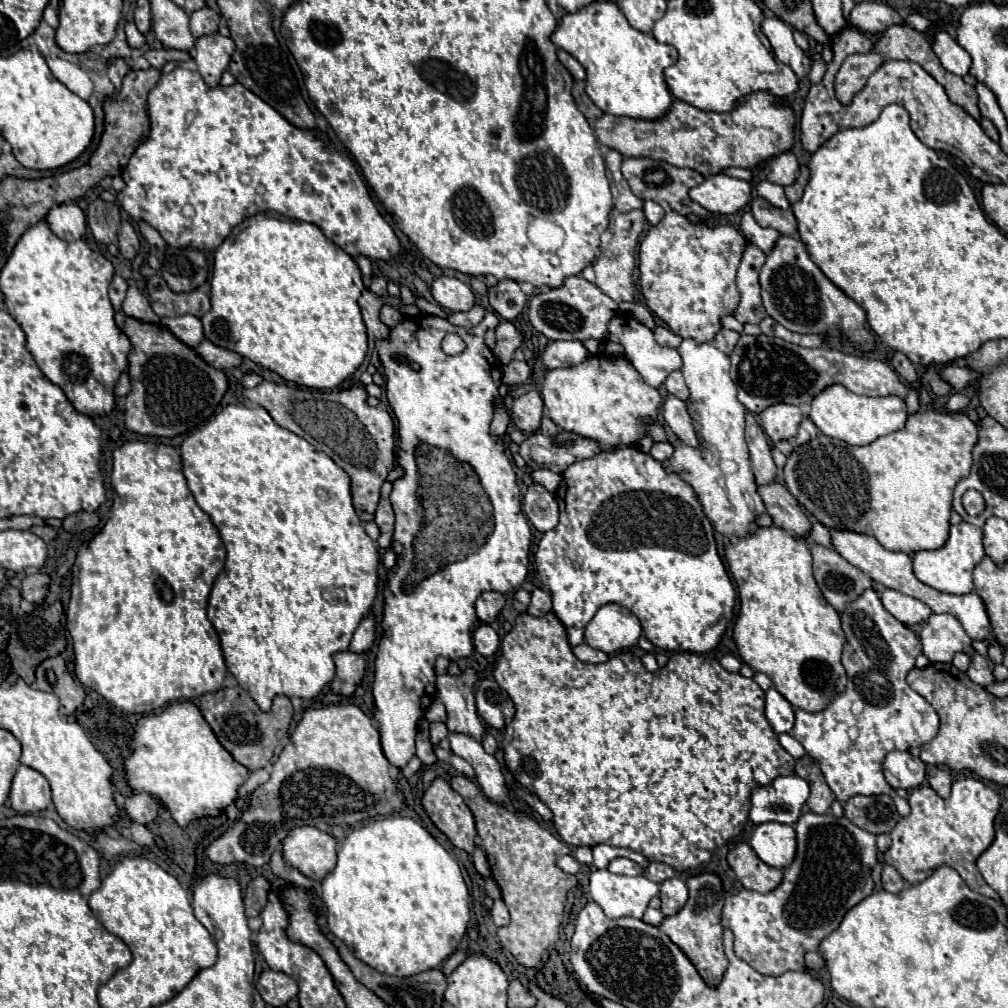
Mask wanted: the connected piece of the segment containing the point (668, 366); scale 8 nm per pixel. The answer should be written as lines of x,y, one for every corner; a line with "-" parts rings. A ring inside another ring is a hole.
618,314
618,316
614,316
610,320
610,324
608,324
608,334
606,334
606,338
602,342
616,342
616,344
624,346
626,360
636,368
636,372
642,376
642,380
648,386
652,386
652,388
658,388
672,370
680,370
682,368
680,354
676,350
672,350
672,348
662,348
654,340
654,332
650,328
646,328
642,322
638,322
630,314

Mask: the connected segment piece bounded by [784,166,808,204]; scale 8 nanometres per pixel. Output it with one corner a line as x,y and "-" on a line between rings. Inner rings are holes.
800,166
800,176
798,176
798,180
796,180
792,186
786,186
786,188
784,188
784,190
786,190
786,196
788,196
788,200
790,200
790,204
794,204
796,200
802,198
802,192
804,192
806,184
808,184
808,168
806,168
806,166

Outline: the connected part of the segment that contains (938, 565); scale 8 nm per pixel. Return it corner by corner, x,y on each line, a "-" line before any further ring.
960,522
958,526
950,528
950,536
946,544
938,550
920,550
912,554
912,566
914,576
924,582
930,588
936,588
946,594
968,594
972,586
972,570
974,566
984,558
984,546
982,546
982,528

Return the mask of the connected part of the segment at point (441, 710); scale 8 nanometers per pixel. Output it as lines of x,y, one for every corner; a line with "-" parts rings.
440,700
432,702
432,706
426,712
426,720
428,722
446,722
446,708

